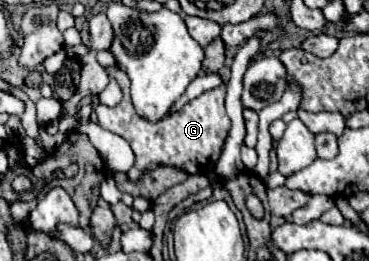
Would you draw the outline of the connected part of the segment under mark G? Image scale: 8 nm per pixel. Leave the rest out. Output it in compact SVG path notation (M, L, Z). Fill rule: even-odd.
M107 68L107 72L113 74L117 84L121 86L123 100L115 108L97 104L95 114L97 114L101 128L125 138L131 144L135 152L135 166L133 170L127 172L127 176L131 180L139 180L143 170L153 170L159 164L181 168L187 174L207 174L209 168L219 160L221 148L231 128L231 122L225 114L225 86L203 92L195 100L187 102L179 112L167 114L159 122L149 122L135 112L135 106L129 96L129 86L131 86L129 76L117 68Z

